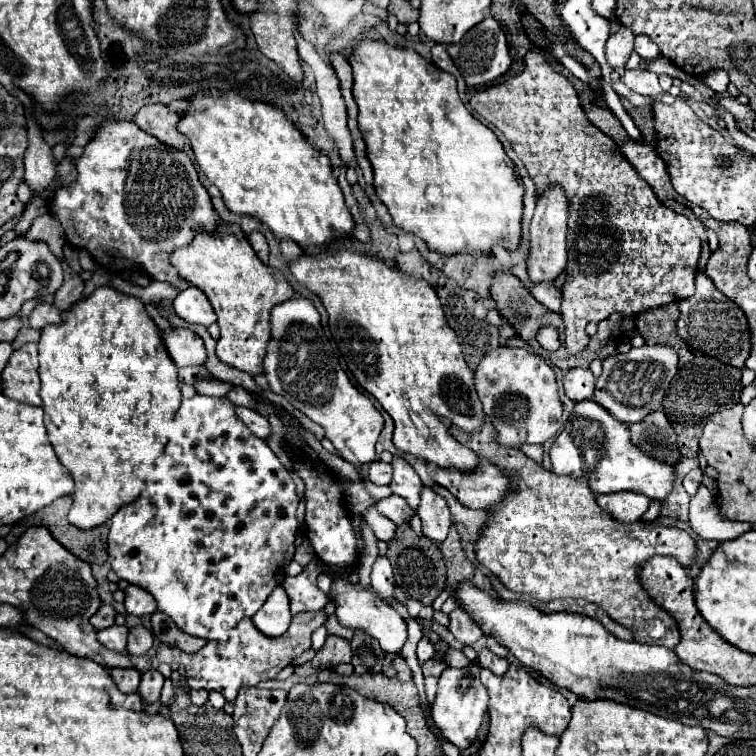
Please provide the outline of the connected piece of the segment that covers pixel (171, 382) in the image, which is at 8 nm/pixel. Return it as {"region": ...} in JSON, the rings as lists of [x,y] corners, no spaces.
{"region":[[[101,286],[87,300],[79,300],[69,312],[63,312],[59,326],[47,324],[45,332],[41,330],[39,378],[49,442],[75,480],[69,522],[89,530],[105,524],[121,506],[139,496],[153,500],[157,482],[161,482],[159,462],[169,440],[167,430],[181,404],[181,388],[177,368],[143,302],[109,286]]]}

